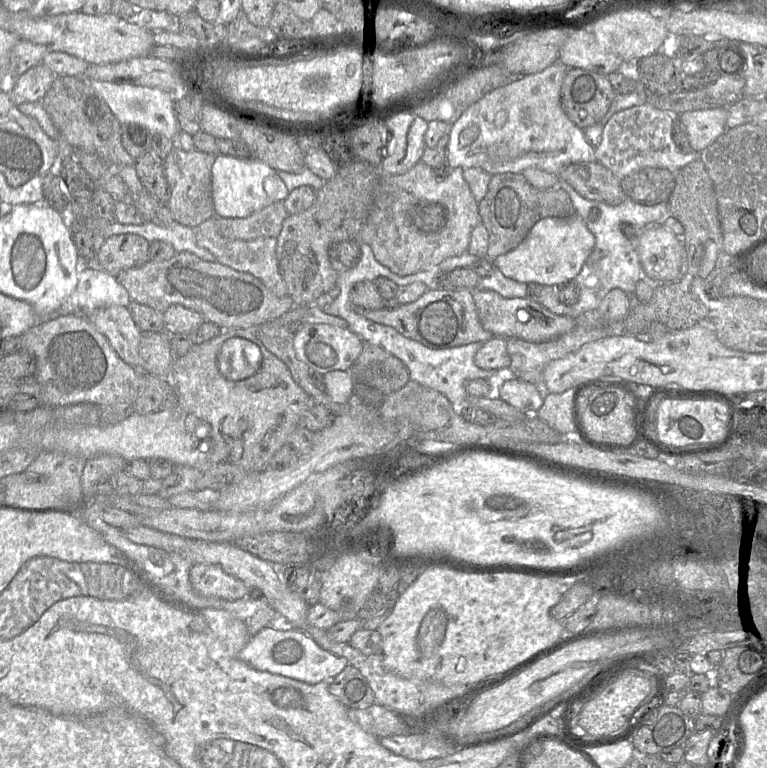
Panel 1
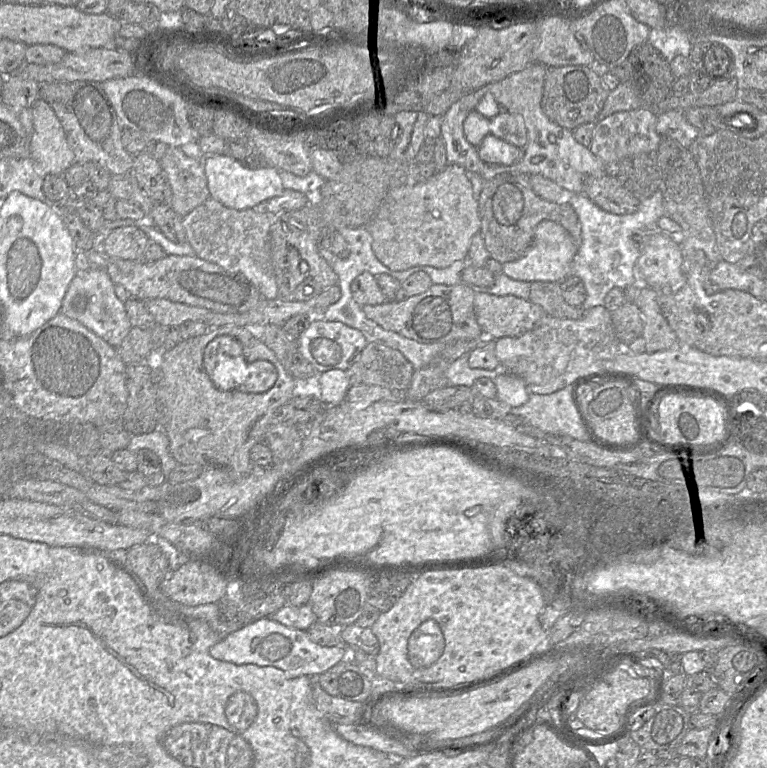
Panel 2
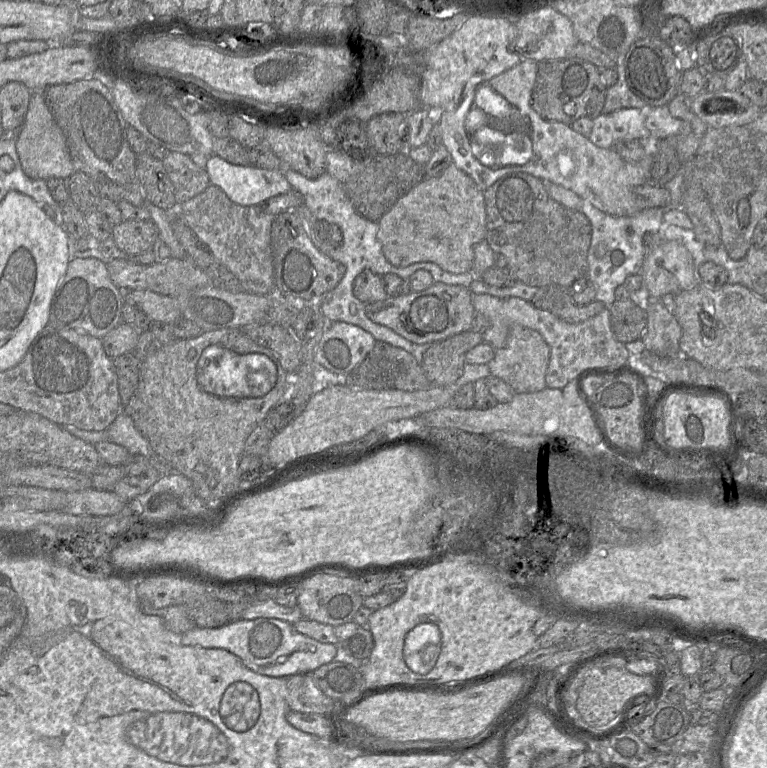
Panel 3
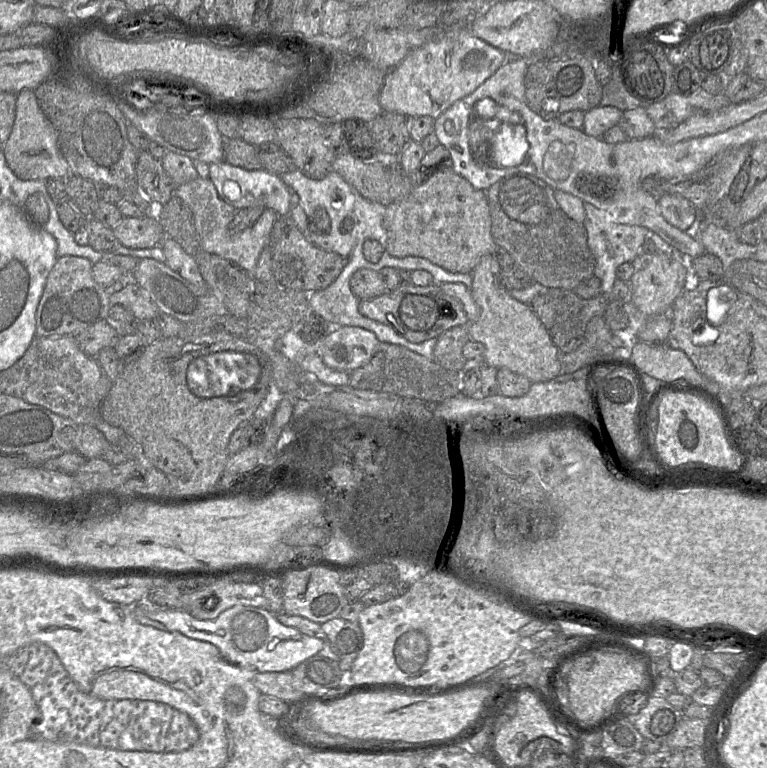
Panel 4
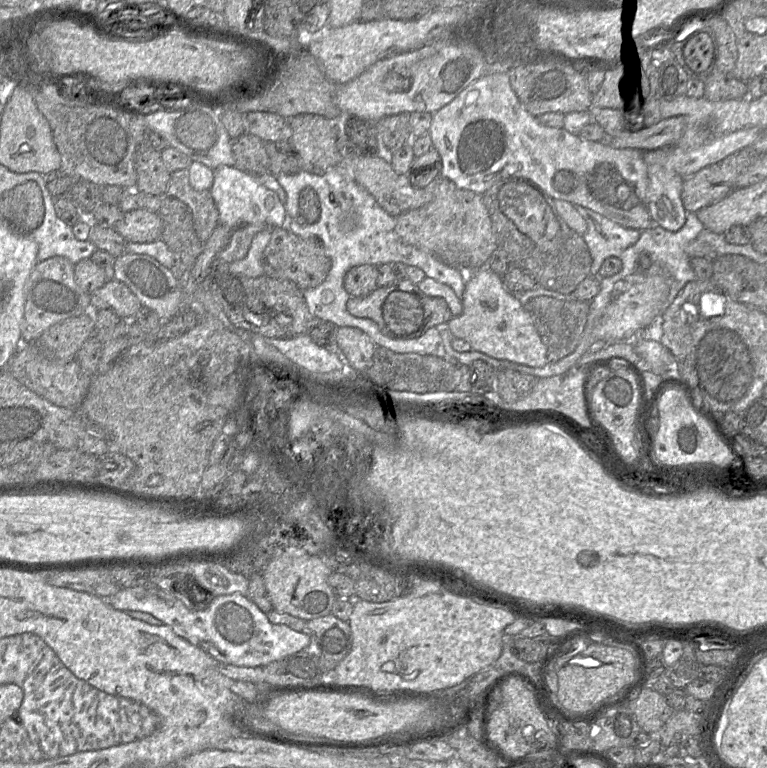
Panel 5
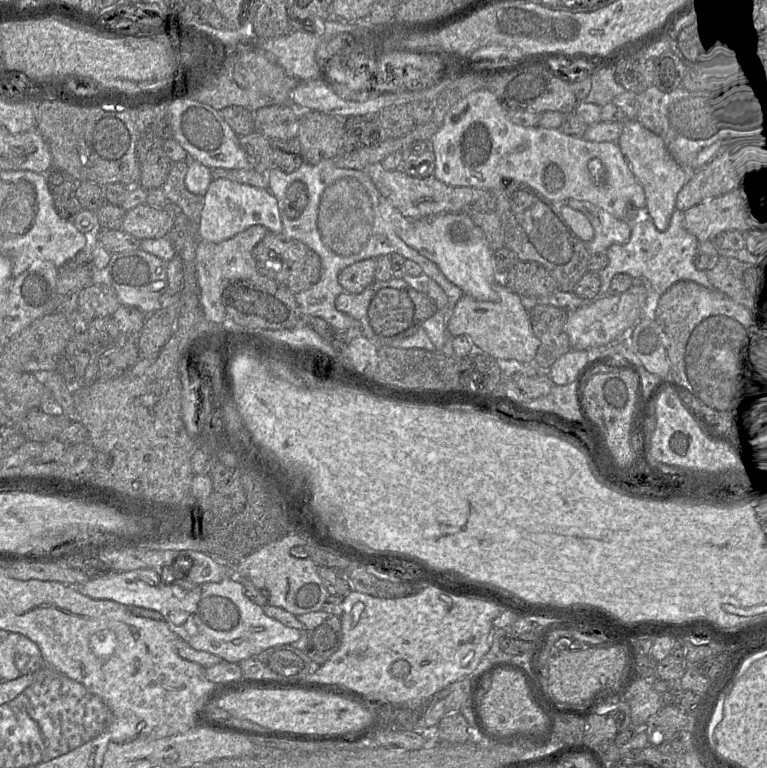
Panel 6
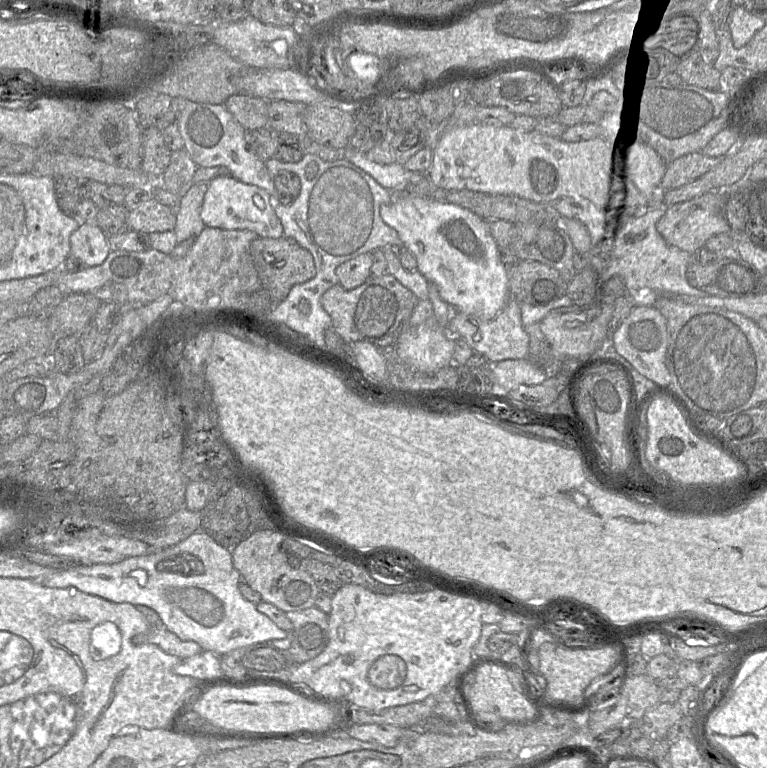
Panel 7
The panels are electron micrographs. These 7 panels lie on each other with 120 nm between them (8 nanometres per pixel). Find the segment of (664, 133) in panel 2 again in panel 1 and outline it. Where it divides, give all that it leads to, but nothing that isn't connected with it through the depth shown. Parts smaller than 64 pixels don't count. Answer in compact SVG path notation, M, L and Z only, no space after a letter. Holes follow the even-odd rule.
M727 108L687 111L679 115L690 146L700 153L726 131Z

